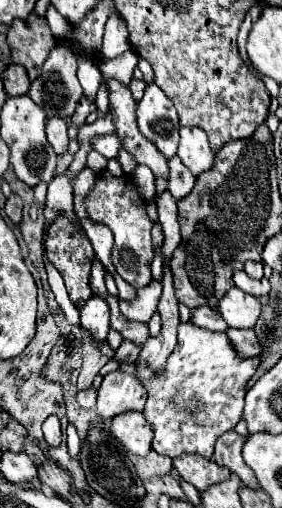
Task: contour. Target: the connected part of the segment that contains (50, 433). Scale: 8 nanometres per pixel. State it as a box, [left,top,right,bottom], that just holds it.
[42,416,62,446]

